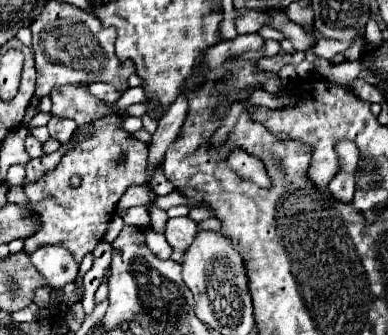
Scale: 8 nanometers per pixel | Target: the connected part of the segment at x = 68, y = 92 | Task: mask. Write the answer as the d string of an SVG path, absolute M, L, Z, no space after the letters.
M67 84L67 86L55 86L49 94L53 108L51 114L59 118L75 120L79 126L87 122L95 122L107 114L129 114L129 116L143 116L147 110L147 104L133 104L125 110L115 110L107 106L103 100L95 98L87 92L85 84Z

